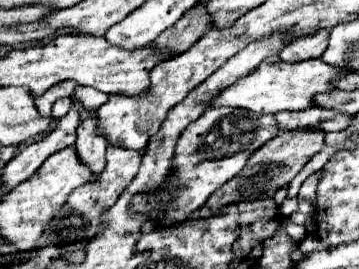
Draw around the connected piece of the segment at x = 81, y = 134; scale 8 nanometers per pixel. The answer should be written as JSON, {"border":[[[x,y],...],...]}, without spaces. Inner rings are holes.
{"border":[[[80,109],[80,117],[82,117],[82,123],[78,129],[76,153],[80,161],[84,161],[84,165],[92,171],[92,181],[96,181],[98,175],[104,171],[104,165],[106,165],[104,153],[108,145],[96,129],[96,113],[86,113],[84,109]]]}

